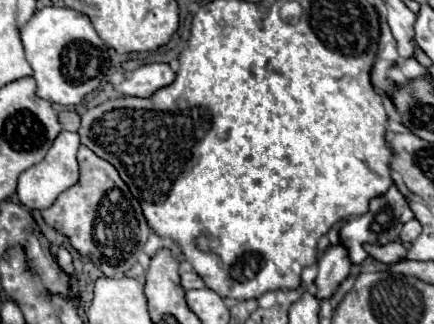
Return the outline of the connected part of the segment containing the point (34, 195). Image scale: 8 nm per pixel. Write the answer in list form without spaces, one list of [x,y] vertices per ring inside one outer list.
[[[60,131],[60,135],[54,139],[48,155],[44,161],[40,161],[38,165],[26,169],[20,179],[18,179],[18,199],[22,205],[26,205],[28,209],[48,209],[56,197],[60,193],[64,193],[68,187],[74,187],[78,183],[78,161],[76,161],[76,153],[78,153],[78,133],[70,133],[70,131]]]

